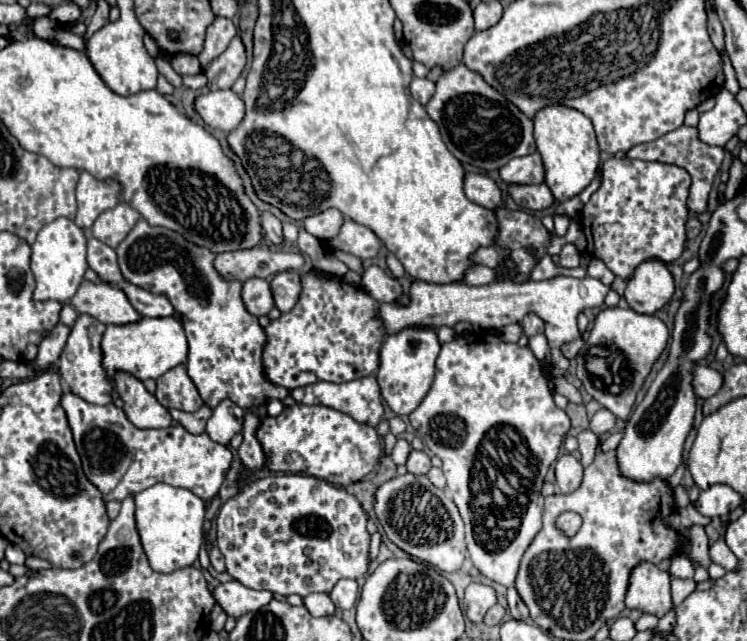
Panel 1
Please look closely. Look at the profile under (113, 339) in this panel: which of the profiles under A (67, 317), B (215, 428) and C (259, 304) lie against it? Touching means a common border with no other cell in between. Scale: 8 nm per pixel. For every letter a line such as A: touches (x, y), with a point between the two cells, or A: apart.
A: apart
B: apart
C: apart

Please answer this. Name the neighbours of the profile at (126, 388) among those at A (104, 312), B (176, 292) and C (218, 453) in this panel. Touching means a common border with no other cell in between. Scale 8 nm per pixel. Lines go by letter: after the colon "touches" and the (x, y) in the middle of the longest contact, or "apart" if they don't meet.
A: apart
B: apart
C: touches (140, 427)

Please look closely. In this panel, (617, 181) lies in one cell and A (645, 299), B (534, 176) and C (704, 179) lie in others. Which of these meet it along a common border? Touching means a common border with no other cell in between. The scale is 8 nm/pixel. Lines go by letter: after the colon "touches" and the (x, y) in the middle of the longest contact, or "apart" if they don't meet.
A: touches (646, 260)
B: apart
C: touches (672, 164)

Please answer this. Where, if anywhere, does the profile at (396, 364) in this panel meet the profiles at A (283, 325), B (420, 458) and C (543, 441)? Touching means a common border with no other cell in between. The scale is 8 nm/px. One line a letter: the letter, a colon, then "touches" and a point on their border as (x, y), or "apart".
A: touches (379, 354)
B: apart
C: touches (431, 384)

